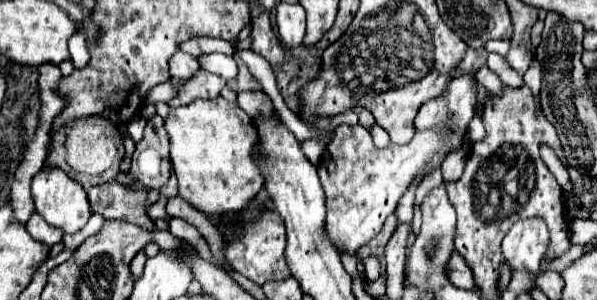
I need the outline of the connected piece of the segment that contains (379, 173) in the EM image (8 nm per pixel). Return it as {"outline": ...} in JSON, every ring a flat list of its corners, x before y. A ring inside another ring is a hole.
{"outline":[[359,123,357,125,339,125,335,129,335,139,327,146,329,155,321,157,321,161,317,165,319,179,321,179,321,185,327,195,325,237,329,237,329,241,337,247,339,255,355,253,361,245,371,241,381,231,385,219,395,211,401,195,405,193,405,189,413,181,413,177,419,173,427,175,429,171,439,167,443,163,443,157,451,149,459,149,461,141,463,141,463,131,453,133,449,127,435,127,435,129,429,129,423,133,417,131,415,137,407,145,389,145,385,149,379,149,379,147,375,147,371,133,363,125,359,125]]}

